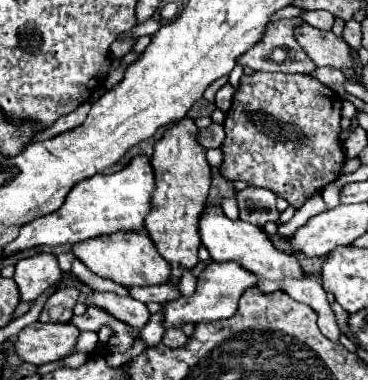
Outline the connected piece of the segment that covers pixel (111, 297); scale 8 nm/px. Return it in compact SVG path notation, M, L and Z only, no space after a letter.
M94 292L86 304L98 304L100 308L106 308L112 316L118 320L134 326L134 328L144 328L150 320L150 312L146 304L134 300L134 298L124 298L118 294L108 294L108 292Z

